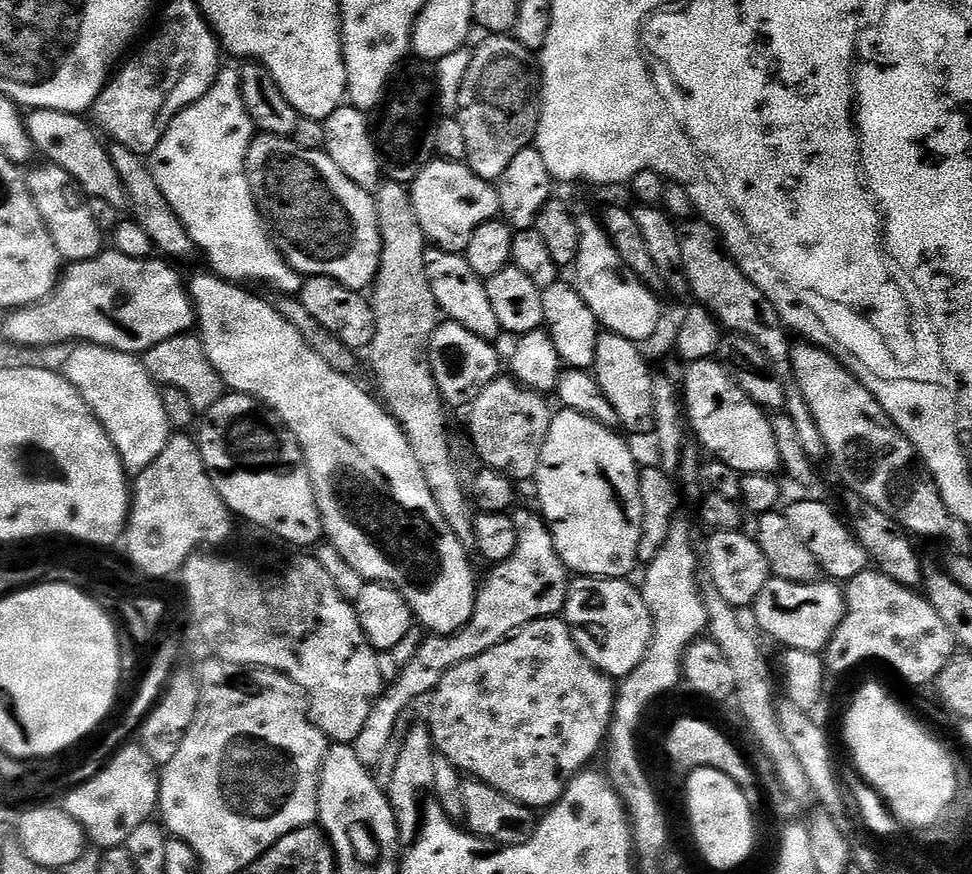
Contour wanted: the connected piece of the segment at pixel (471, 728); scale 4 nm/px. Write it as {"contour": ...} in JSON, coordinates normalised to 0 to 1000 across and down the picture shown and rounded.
{"contour":[[[565,707],[563,709],[550,709],[540,719],[535,720],[530,728],[523,729],[512,739],[500,744],[500,748],[492,748],[492,753],[484,753],[471,762],[467,762],[451,780],[448,792],[442,797],[444,804],[444,834],[442,841],[448,859],[460,870],[478,889],[494,892],[498,897],[508,899],[516,908],[529,913],[534,920],[539,920],[548,927],[564,927],[569,920],[573,920],[584,904],[584,897],[590,890],[598,887],[601,879],[613,864],[618,864],[626,846],[626,833],[630,830],[630,818],[634,807],[635,784],[631,775],[622,769],[617,769],[611,761],[595,744],[595,739],[588,729],[588,722],[576,707]]]}

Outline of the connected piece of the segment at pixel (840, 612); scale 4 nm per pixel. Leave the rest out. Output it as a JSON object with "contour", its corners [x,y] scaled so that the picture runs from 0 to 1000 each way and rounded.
{"contour":[[[791,661],[780,680],[777,717],[807,741],[847,747],[868,706],[868,673],[860,666],[822,668]]]}

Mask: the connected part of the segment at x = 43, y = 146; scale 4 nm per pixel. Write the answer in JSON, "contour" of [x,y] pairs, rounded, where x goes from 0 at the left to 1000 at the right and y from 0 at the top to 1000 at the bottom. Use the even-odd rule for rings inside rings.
{"contour":[[[39,124],[28,129],[27,141],[38,175],[48,186],[59,188],[61,192],[68,195],[68,199],[76,204],[79,215],[87,225],[105,227],[105,231],[113,231],[113,236],[131,239],[130,213],[126,213],[126,204],[121,195],[117,195],[117,185],[111,175],[112,166],[104,159],[100,148],[94,141],[91,143],[86,136],[85,132],[76,128]]]}

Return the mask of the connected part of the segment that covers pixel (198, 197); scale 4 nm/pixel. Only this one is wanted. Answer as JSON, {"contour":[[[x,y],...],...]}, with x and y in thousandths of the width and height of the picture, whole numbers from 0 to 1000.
{"contour":[[[227,77],[221,94],[191,126],[187,126],[175,140],[171,153],[167,153],[167,162],[151,180],[152,192],[158,199],[158,208],[163,208],[171,231],[175,231],[175,240],[183,245],[187,259],[202,278],[203,285],[214,296],[219,312],[236,323],[255,323],[251,320],[273,320],[288,336],[308,335],[311,317],[292,297],[280,277],[279,269],[273,257],[272,248],[259,221],[253,195],[253,181],[261,159],[261,143],[253,126],[253,117],[249,117],[249,98],[247,84],[241,77]]]}

